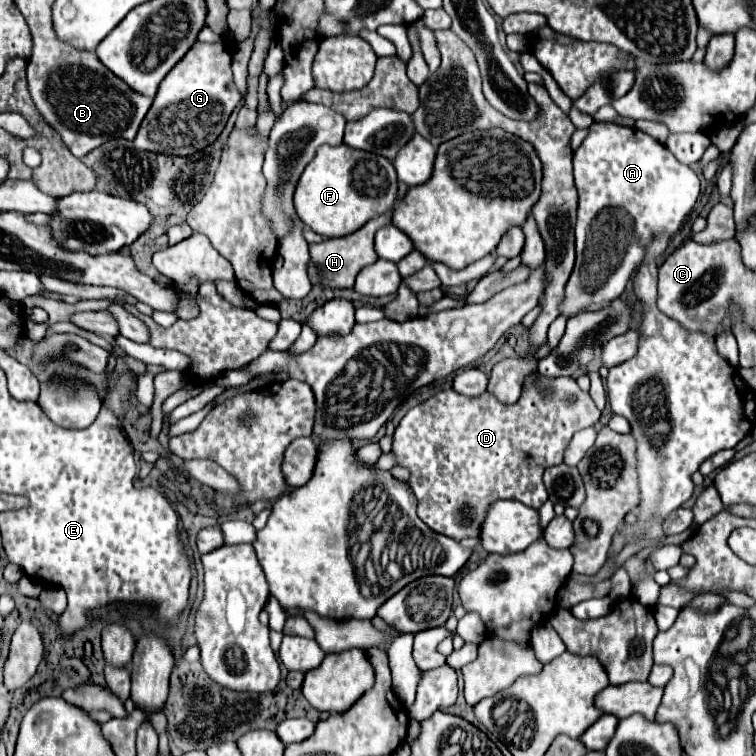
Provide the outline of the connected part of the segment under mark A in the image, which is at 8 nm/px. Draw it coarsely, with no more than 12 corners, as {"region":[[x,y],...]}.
{"region":[[590,125],[574,153],[566,319],[618,299],[700,193],[650,135]]}

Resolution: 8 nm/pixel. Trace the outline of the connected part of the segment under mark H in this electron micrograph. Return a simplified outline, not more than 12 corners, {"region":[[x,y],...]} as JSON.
{"region":[[394,209],[348,237],[310,245],[310,281],[352,287],[378,261],[374,235]]}

